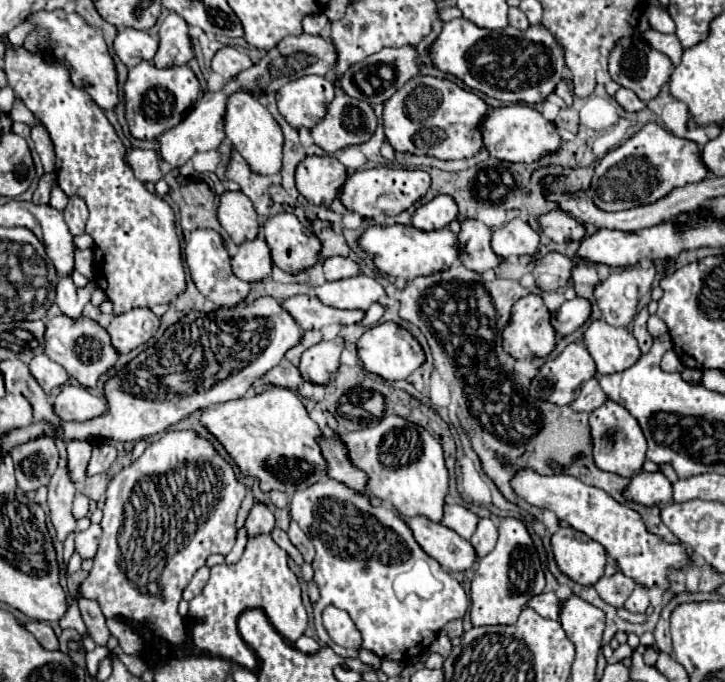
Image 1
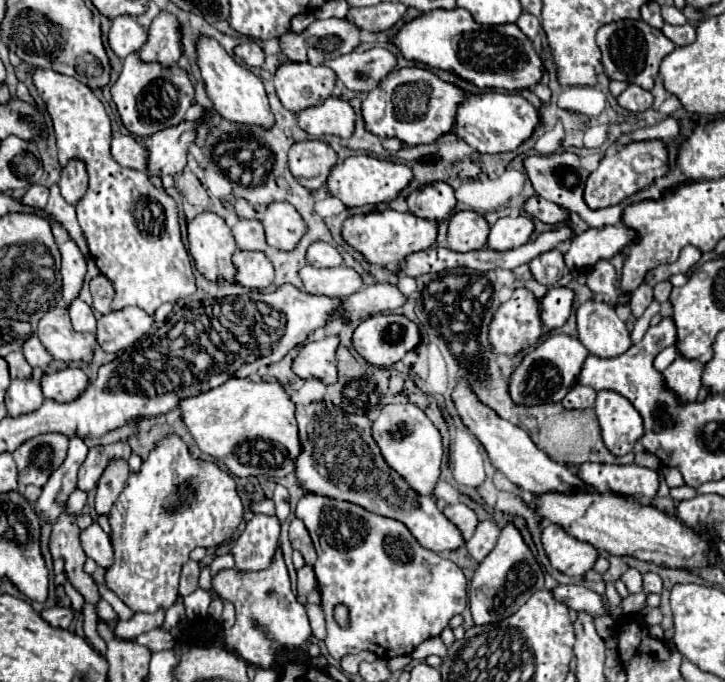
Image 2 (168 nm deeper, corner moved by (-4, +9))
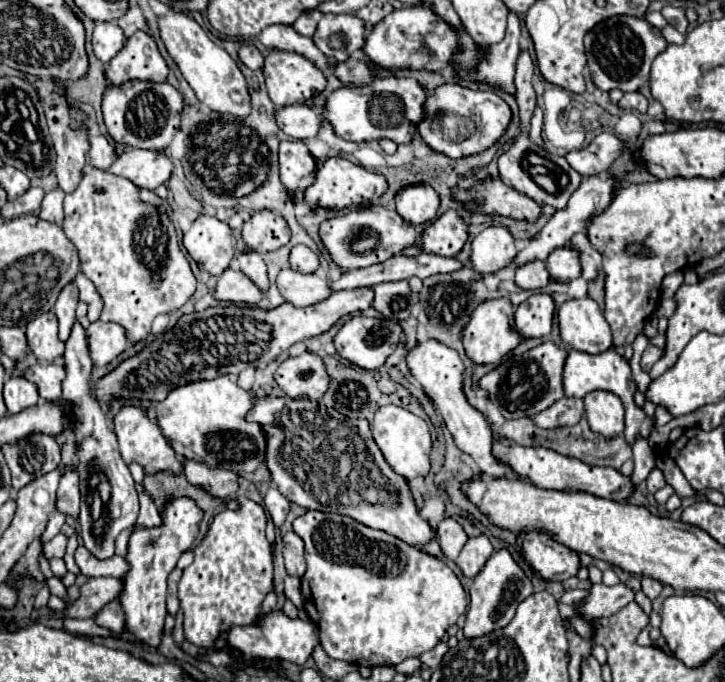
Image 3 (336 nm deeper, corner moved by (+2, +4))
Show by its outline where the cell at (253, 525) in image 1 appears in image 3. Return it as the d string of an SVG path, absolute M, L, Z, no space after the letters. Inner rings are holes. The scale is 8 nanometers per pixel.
M241 499L239 511L223 511L215 517L207 537L195 547L195 561L183 569L179 601L185 611L185 639L197 647L211 647L219 631L233 625L249 625L259 617L261 603L273 585L273 553L265 537L265 511L251 499Z

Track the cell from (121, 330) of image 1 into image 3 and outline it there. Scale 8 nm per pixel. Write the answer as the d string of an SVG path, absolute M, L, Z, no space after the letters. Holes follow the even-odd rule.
M95 321L85 329L85 333L87 333L91 359L97 367L103 367L103 365L111 363L129 345L127 331L119 323Z

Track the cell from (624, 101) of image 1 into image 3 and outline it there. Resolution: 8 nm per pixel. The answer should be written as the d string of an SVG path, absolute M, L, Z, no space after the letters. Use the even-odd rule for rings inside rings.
M625 93L623 99L617 103L617 107L625 109L625 111L647 113L647 99L641 93Z

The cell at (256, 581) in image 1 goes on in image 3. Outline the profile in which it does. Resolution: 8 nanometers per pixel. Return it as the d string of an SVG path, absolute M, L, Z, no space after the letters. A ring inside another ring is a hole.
M273 609L265 615L261 615L251 625L235 625L229 631L227 643L233 649L241 651L241 655L247 663L253 663L257 659L267 659L267 661L285 659L285 661L293 661L293 663L303 665L309 659L313 647L319 645L319 633L317 633L317 627L313 623L301 621L301 619L291 619L283 611Z

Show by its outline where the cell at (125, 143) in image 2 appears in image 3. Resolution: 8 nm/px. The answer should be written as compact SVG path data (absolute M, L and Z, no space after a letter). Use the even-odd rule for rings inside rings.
M103 135L91 137L89 141L91 141L91 147L89 147L89 153L87 153L87 163L97 167L97 169L109 169L111 163L117 159L115 147Z

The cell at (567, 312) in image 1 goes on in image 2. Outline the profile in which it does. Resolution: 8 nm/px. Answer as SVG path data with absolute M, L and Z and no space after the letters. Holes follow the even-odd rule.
M549 288L539 300L539 314L545 330L555 330L563 326L571 314L573 290L569 288Z

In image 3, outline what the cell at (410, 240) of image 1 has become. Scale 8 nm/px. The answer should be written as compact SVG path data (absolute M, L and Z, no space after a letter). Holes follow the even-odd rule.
M365 207L359 211L351 211L341 217L327 219L319 229L321 241L325 243L327 251L331 253L333 261L343 269L361 269L369 265L377 265L387 261L393 255L401 255L403 249L411 247L419 233L411 223L399 217L397 211L391 211L387 207Z

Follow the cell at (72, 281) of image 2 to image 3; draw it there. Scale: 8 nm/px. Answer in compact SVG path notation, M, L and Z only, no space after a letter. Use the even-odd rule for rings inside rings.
M67 283L61 291L61 295L57 297L57 303L55 303L55 315L59 319L59 339L67 341L69 333L71 333L71 327L75 323L75 307L77 307L77 301L79 301L79 289L75 283Z

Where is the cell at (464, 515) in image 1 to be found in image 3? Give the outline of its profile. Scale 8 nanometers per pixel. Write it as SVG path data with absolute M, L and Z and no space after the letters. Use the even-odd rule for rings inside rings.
M447 517L443 519L439 525L437 525L437 539L439 539L439 545L443 549L443 553L449 557L449 559L457 559L459 551L463 549L463 545L467 543L467 533L463 531L463 527L453 519L453 517Z

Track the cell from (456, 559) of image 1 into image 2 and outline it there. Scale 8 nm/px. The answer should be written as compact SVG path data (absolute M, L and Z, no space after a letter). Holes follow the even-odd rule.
M311 402L307 406L297 404L295 410L295 418L297 418L297 426L299 426L299 438L301 438L301 454L297 456L297 470L295 470L295 478L297 484L311 494L321 494L327 498L335 498L335 500L345 500L345 502L353 502L373 514L385 516L385 518L393 518L403 522L409 532L415 536L415 540L433 552L445 552L445 550L455 550L459 546L463 546L463 536L457 530L457 526L453 522L449 522L445 518L445 514L435 506L435 500L431 496L421 496L417 494L407 482L405 478L401 478L395 470L389 468L389 464L385 462L385 458L381 456L379 446L373 440L371 434L371 420L363 414L349 414L345 410L341 410L339 406L327 404L327 402Z

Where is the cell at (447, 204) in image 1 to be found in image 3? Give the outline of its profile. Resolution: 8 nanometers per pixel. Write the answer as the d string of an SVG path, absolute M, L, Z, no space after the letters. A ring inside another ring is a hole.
M409 185L395 195L395 205L405 221L419 225L437 217L439 195L431 185Z

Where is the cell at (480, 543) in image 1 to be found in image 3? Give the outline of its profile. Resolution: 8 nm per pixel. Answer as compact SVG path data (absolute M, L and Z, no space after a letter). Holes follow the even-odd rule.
M485 535L479 537L471 537L465 547L461 549L459 557L457 557L457 565L463 571L465 577L475 577L479 573L479 569L485 565L485 561L489 559L489 555L493 553L493 545Z

